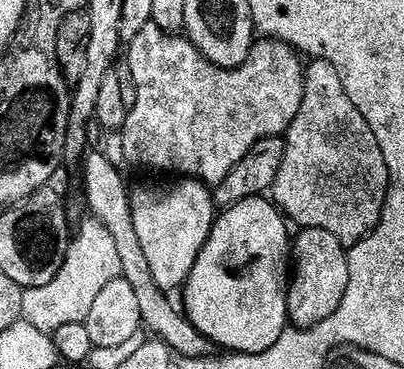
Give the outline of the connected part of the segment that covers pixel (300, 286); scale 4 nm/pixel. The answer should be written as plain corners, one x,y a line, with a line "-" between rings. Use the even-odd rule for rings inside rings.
307,227
300,232
301,236
296,236
293,251
295,254
295,270
291,275
291,286
289,289
289,318
298,328
314,327
323,321
327,321
327,317
331,317
339,309
339,305
345,299
345,294
349,288
349,253
346,244
339,241
339,237
335,237
335,233
327,233
327,229
319,229
318,227

